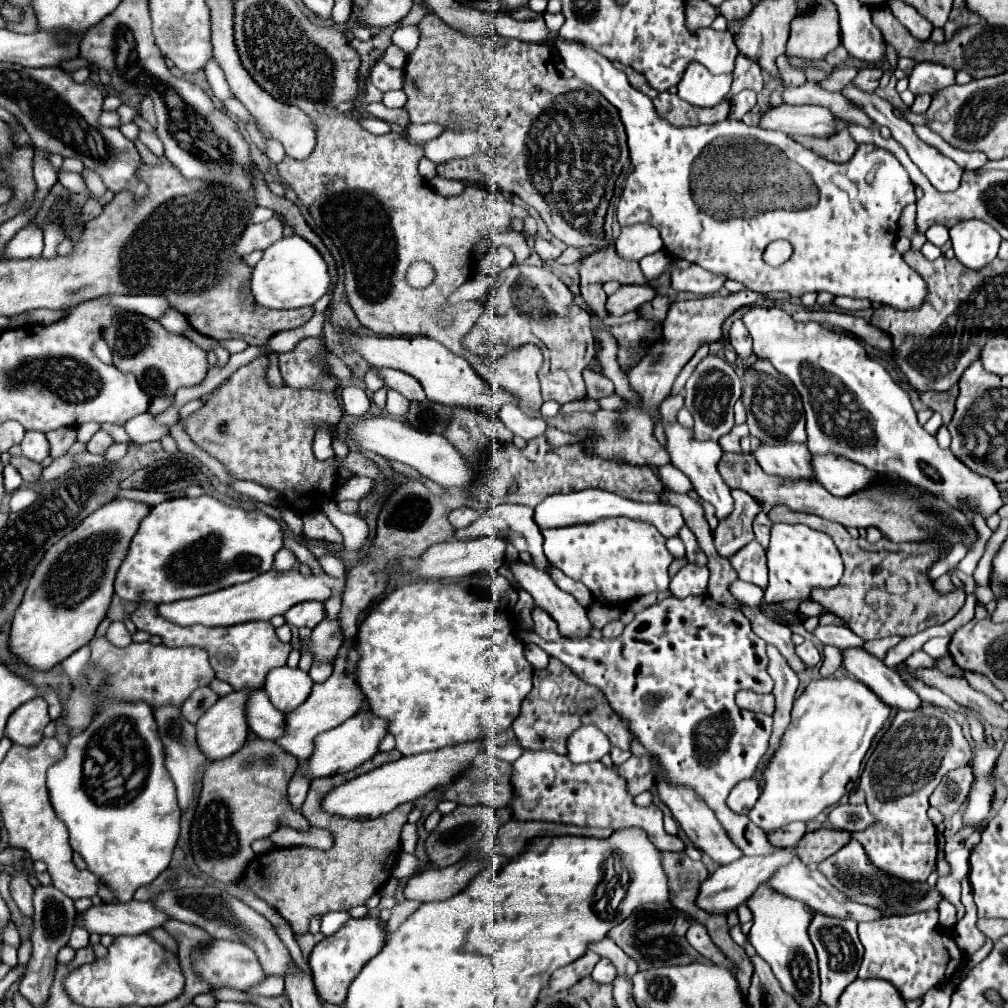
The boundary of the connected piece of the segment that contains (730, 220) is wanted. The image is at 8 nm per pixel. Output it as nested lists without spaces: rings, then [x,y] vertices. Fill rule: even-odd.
[[[551,32],[551,38],[555,40],[555,46],[557,46],[565,66],[575,72],[575,78],[583,80],[585,84],[591,84],[593,88],[599,88],[599,92],[603,92],[603,96],[607,96],[607,100],[611,104],[615,104],[615,108],[619,108],[621,120],[625,124],[627,142],[629,142],[629,150],[631,150],[633,172],[627,176],[625,190],[623,190],[621,202],[617,206],[617,220],[619,220],[621,226],[651,224],[661,232],[665,252],[671,258],[689,260],[691,264],[697,264],[697,266],[701,266],[701,268],[705,268],[705,270],[709,270],[713,274],[721,274],[721,276],[725,276],[729,280],[737,280],[737,282],[741,282],[743,286],[747,286],[747,288],[751,288],[755,292],[789,292],[795,298],[801,298],[805,292],[829,292],[833,296],[867,298],[871,302],[881,302],[881,304],[893,306],[895,310],[919,308],[919,304],[923,304],[923,296],[927,294],[927,286],[923,284],[923,278],[915,270],[911,270],[905,264],[903,256],[893,248],[893,242],[895,242],[895,236],[897,236],[897,220],[901,216],[901,210],[907,204],[915,202],[915,186],[913,186],[907,170],[899,164],[899,160],[895,160],[895,156],[891,156],[891,152],[887,152],[887,150],[883,150],[883,148],[879,148],[875,144],[859,144],[857,152],[853,154],[853,158],[847,164],[831,164],[829,160],[823,160],[813,150],[801,146],[799,142],[791,140],[783,132],[767,132],[767,130],[757,128],[757,126],[745,126],[743,122],[737,122],[737,120],[723,120],[719,124],[707,124],[707,126],[699,126],[699,128],[675,128],[673,124],[667,124],[663,118],[659,118],[651,98],[645,96],[639,90],[635,90],[627,82],[627,76],[621,70],[617,70],[605,56],[601,56],[593,48],[587,48],[581,42],[565,40],[557,32]],[[773,240],[789,240],[791,246],[793,246],[791,258],[779,268],[767,266],[763,262],[763,258],[761,258],[765,246],[769,242],[773,242]]]

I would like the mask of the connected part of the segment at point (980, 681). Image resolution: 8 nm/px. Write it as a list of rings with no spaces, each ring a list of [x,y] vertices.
[[[965,672],[965,678],[967,678],[967,682],[969,682],[975,690],[979,690],[979,692],[991,696],[997,704],[1003,702],[1003,696],[999,696],[999,692],[995,692],[995,688],[991,688],[991,684],[987,684],[987,678],[985,678],[985,676],[979,676],[979,674],[975,674],[975,672]]]

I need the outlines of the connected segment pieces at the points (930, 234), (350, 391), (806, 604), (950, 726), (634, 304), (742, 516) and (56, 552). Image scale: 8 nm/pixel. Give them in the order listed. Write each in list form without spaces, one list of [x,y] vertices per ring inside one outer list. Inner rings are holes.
[[[931,226],[931,228],[925,232],[925,236],[927,236],[927,242],[931,242],[931,244],[935,244],[935,246],[939,246],[939,248],[949,242],[949,230],[943,228],[943,226]]]
[[[357,386],[343,388],[341,400],[343,400],[343,410],[351,416],[365,416],[367,410],[369,410],[367,394],[365,394],[365,390],[361,390]]]
[[[811,599],[802,601],[798,608],[807,617],[809,616],[819,617],[821,614],[824,613],[823,607],[819,603]]]
[[[923,704],[917,710],[903,710],[893,718],[891,728],[885,732],[885,736],[879,740],[877,748],[869,756],[859,784],[867,796],[867,806],[871,808],[879,824],[867,832],[853,834],[853,838],[863,844],[869,860],[877,868],[883,868],[885,872],[891,872],[891,876],[899,876],[901,880],[927,880],[927,876],[935,870],[937,858],[937,830],[927,818],[929,796],[949,770],[967,766],[969,760],[971,746],[963,736],[961,726],[945,710]]]
[[[619,286],[617,292],[607,298],[605,310],[609,316],[623,316],[641,308],[651,298],[655,298],[655,290],[649,286]]]
[[[733,490],[733,500],[735,508],[731,516],[723,520],[723,524],[719,524],[717,530],[713,532],[715,548],[725,558],[733,556],[739,548],[753,540],[751,524],[753,518],[761,512],[761,504],[743,490]]]
[[[115,498],[89,514],[73,532],[47,550],[47,556],[43,556],[29,580],[11,626],[11,648],[15,648],[15,656],[35,670],[49,670],[91,642],[97,626],[107,616],[113,582],[129,552],[131,536],[135,536],[149,512],[149,504]]]

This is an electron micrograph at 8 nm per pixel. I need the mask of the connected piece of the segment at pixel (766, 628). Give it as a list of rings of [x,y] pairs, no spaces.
[[[739,606],[739,610],[749,618],[751,626],[753,626],[753,632],[763,638],[767,644],[773,644],[789,662],[789,666],[795,670],[795,672],[801,672],[805,670],[805,664],[795,656],[795,646],[791,644],[791,630],[789,626],[769,618],[765,612],[761,612],[759,608],[753,608],[753,606]]]

